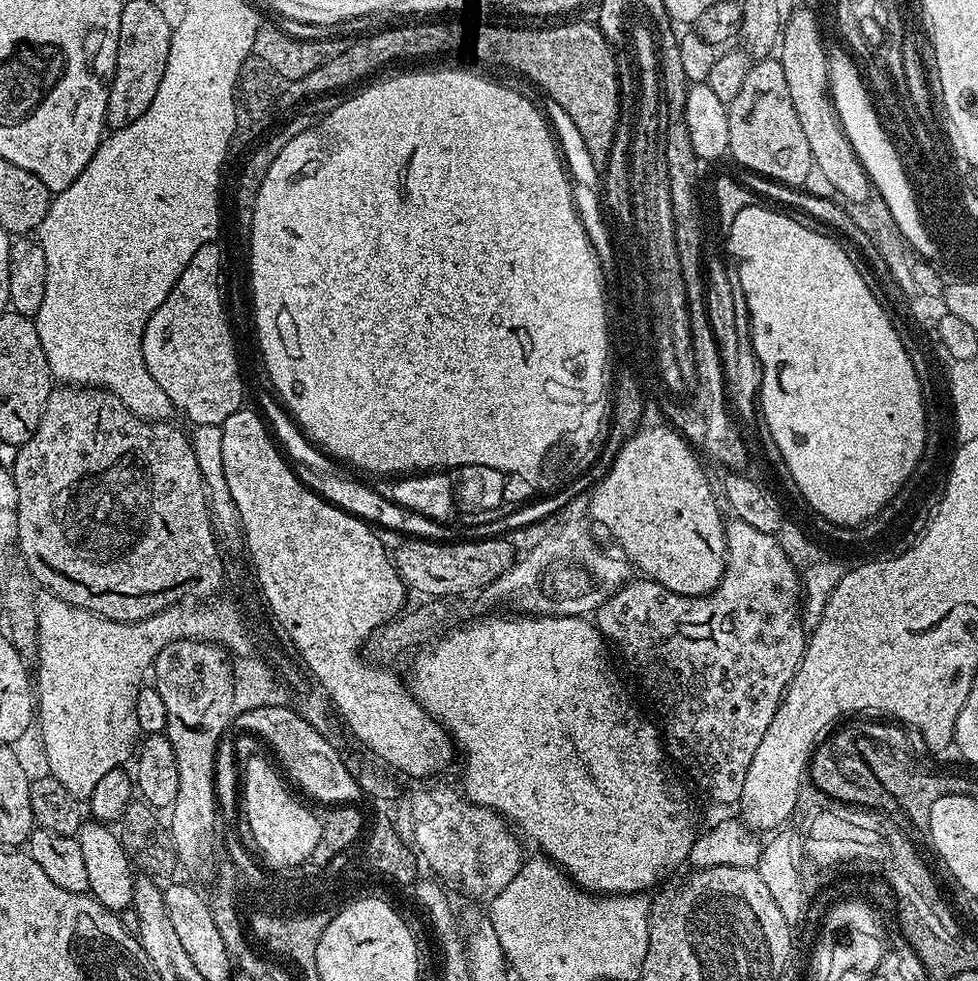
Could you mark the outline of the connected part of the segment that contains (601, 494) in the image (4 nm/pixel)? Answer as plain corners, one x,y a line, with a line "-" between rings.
668,426
641,427
626,443
622,446
622,450
616,455
616,460
611,468
604,476
604,479
595,485
596,493
592,496
592,501
588,504
588,512
620,543
619,551
630,561
631,567
637,573
643,574
647,579
656,581
666,590
670,590
674,594
682,594
683,596
705,596
710,594
718,586
718,582
724,573
724,563
728,557
726,550
726,542
724,541
724,525
725,517
722,515
720,508
716,505
716,492
714,488
708,485
708,476
704,473
704,468
700,465
701,457
694,451
692,444
688,442
680,434

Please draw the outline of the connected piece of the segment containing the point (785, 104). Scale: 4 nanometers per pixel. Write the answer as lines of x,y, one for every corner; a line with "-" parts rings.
760,58
749,67
746,82
742,82
742,90
738,90
738,98
727,105
729,118
730,156
737,160
741,169
767,177
779,184
804,186
808,175
813,174
814,165
810,145
806,142
806,134
802,134
802,125
798,123
798,114
794,114
794,102
790,102
790,89
786,86
786,74
782,74
779,59

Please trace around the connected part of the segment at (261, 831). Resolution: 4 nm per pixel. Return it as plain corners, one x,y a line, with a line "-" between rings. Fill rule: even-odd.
252,756
248,761
243,761
242,813
248,819
248,832
252,835
253,842
260,847
261,854
273,864
272,868
296,870
311,861
314,846
318,846
320,816
312,813
302,801
292,797
291,790
284,785
285,777
277,771
273,761
269,760

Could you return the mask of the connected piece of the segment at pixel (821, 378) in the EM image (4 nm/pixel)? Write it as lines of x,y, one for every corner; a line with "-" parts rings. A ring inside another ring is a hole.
756,203
739,211
726,235
730,247
740,248
738,271
742,290
745,292
745,305
748,310
746,316
751,323
753,350
759,361
758,412
762,420
764,416
764,424
776,443
775,451
786,462
808,506
832,524
854,528
857,524
873,520
883,508
889,507
900,488
913,479
912,471
916,472
919,469
924,444
927,442
923,390
920,388
918,374
915,373
908,357
907,348
903,345
903,338
896,332
893,318
888,317
887,310
872,293
873,285
867,283
863,271
859,272
856,269
856,264
848,257
847,250
838,241
831,240
831,235
815,232
806,224
799,225
787,211
772,208
762,208

